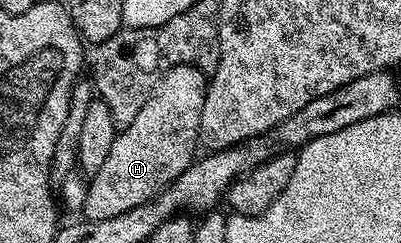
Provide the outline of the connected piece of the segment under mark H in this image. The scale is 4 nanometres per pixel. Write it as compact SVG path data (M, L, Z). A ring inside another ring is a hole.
M188 65L171 67L161 74L159 84L153 87L150 97L146 97L142 109L138 109L138 117L134 117L130 125L123 127L117 134L114 145L110 145L110 153L106 156L102 169L91 172L82 212L84 219L106 221L106 217L118 217L118 213L126 213L126 209L138 209L138 205L156 198L193 163L198 155L196 147L200 143L202 105L208 84L205 72Z

